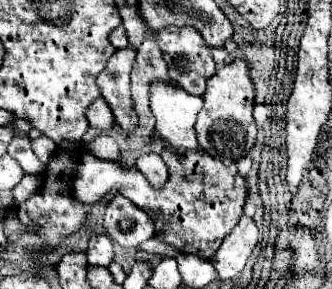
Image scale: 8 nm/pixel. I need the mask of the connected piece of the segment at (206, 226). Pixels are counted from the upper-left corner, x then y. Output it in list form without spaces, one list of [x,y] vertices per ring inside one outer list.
[[[85,151],[79,155],[71,193],[79,203],[93,203],[111,191],[121,193],[151,213],[155,221],[155,235],[159,239],[175,245],[181,253],[193,253],[197,257],[211,259],[217,253],[223,237],[231,233],[243,213],[247,183],[237,173],[235,165],[223,165],[217,157],[211,157],[203,151],[191,151],[183,157],[171,151],[163,151],[161,157],[169,167],[169,181],[163,189],[157,191],[135,167],[123,171],[119,165],[103,161]]]

